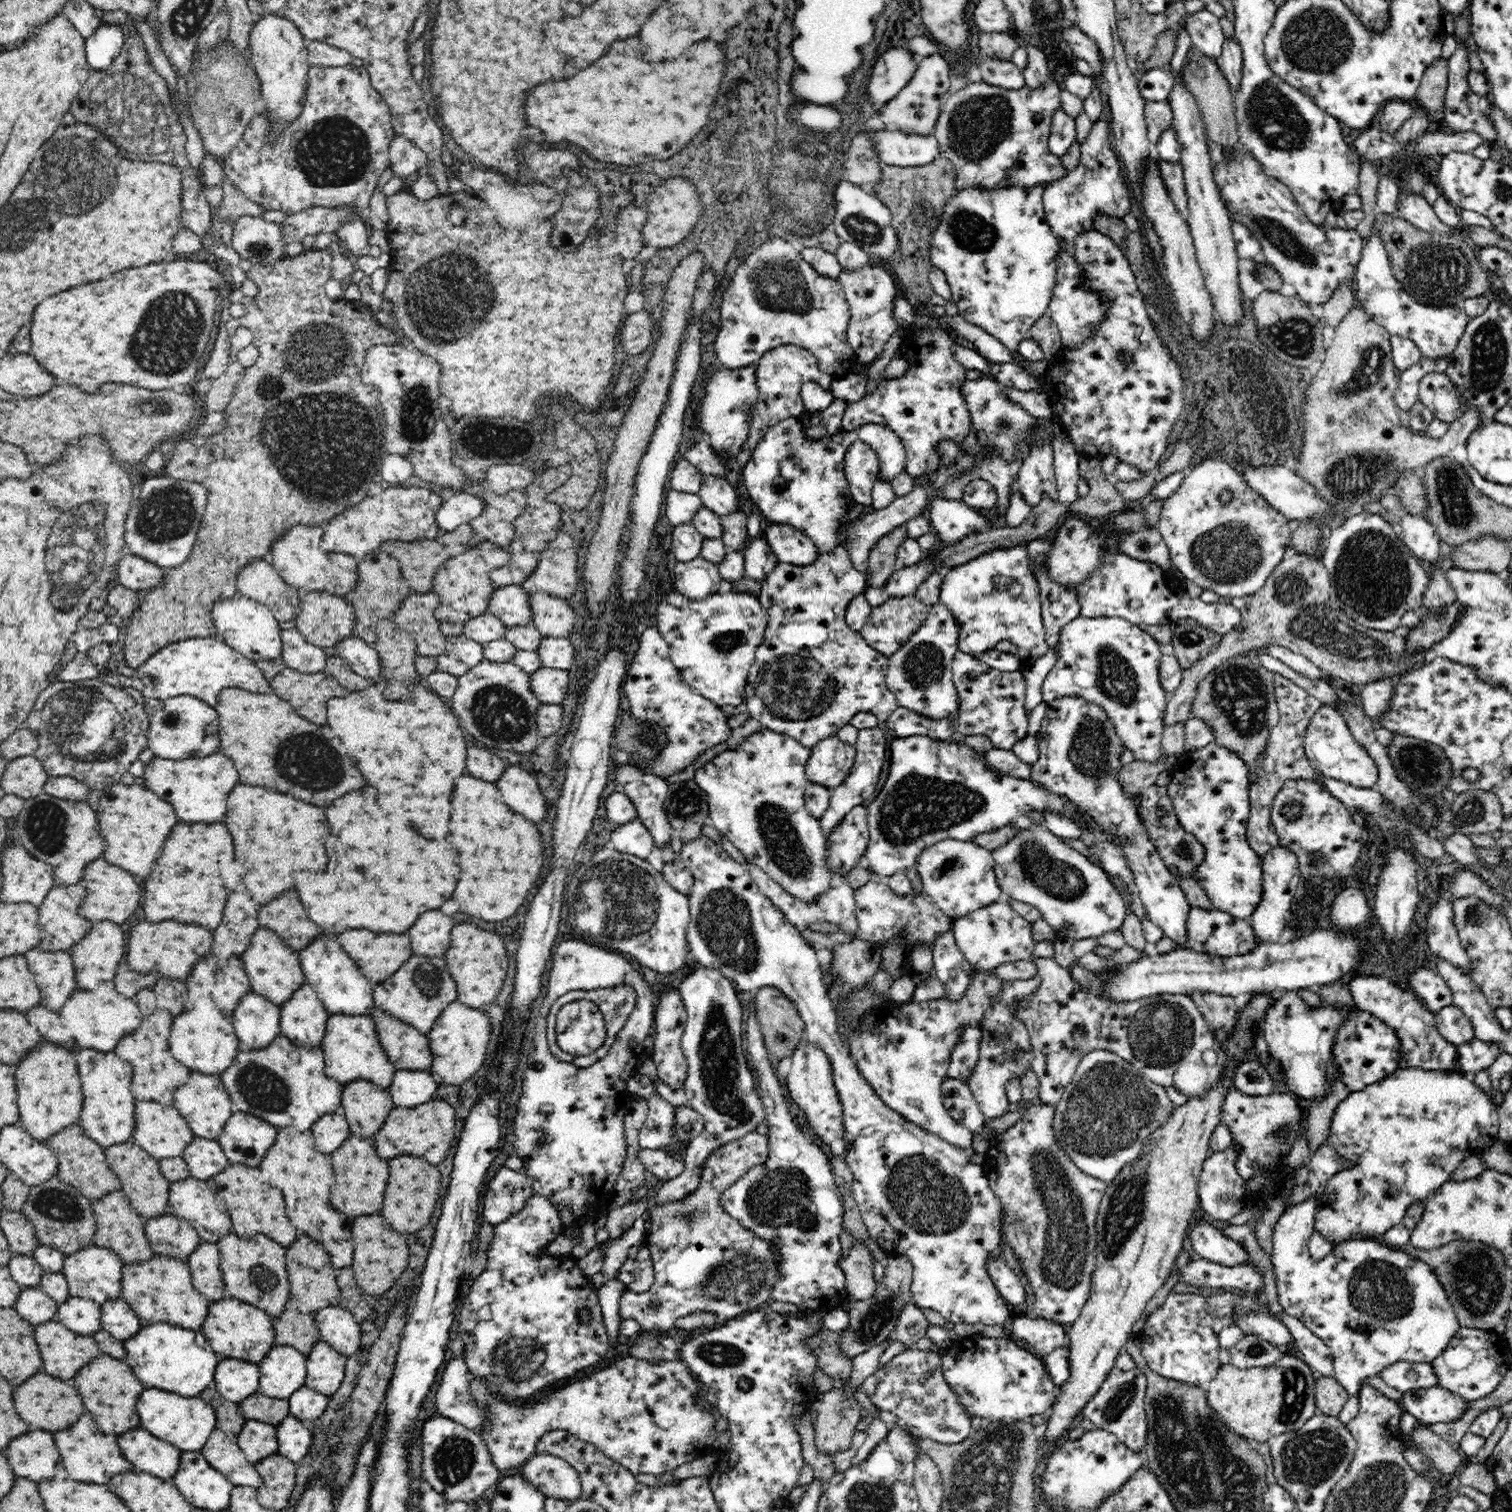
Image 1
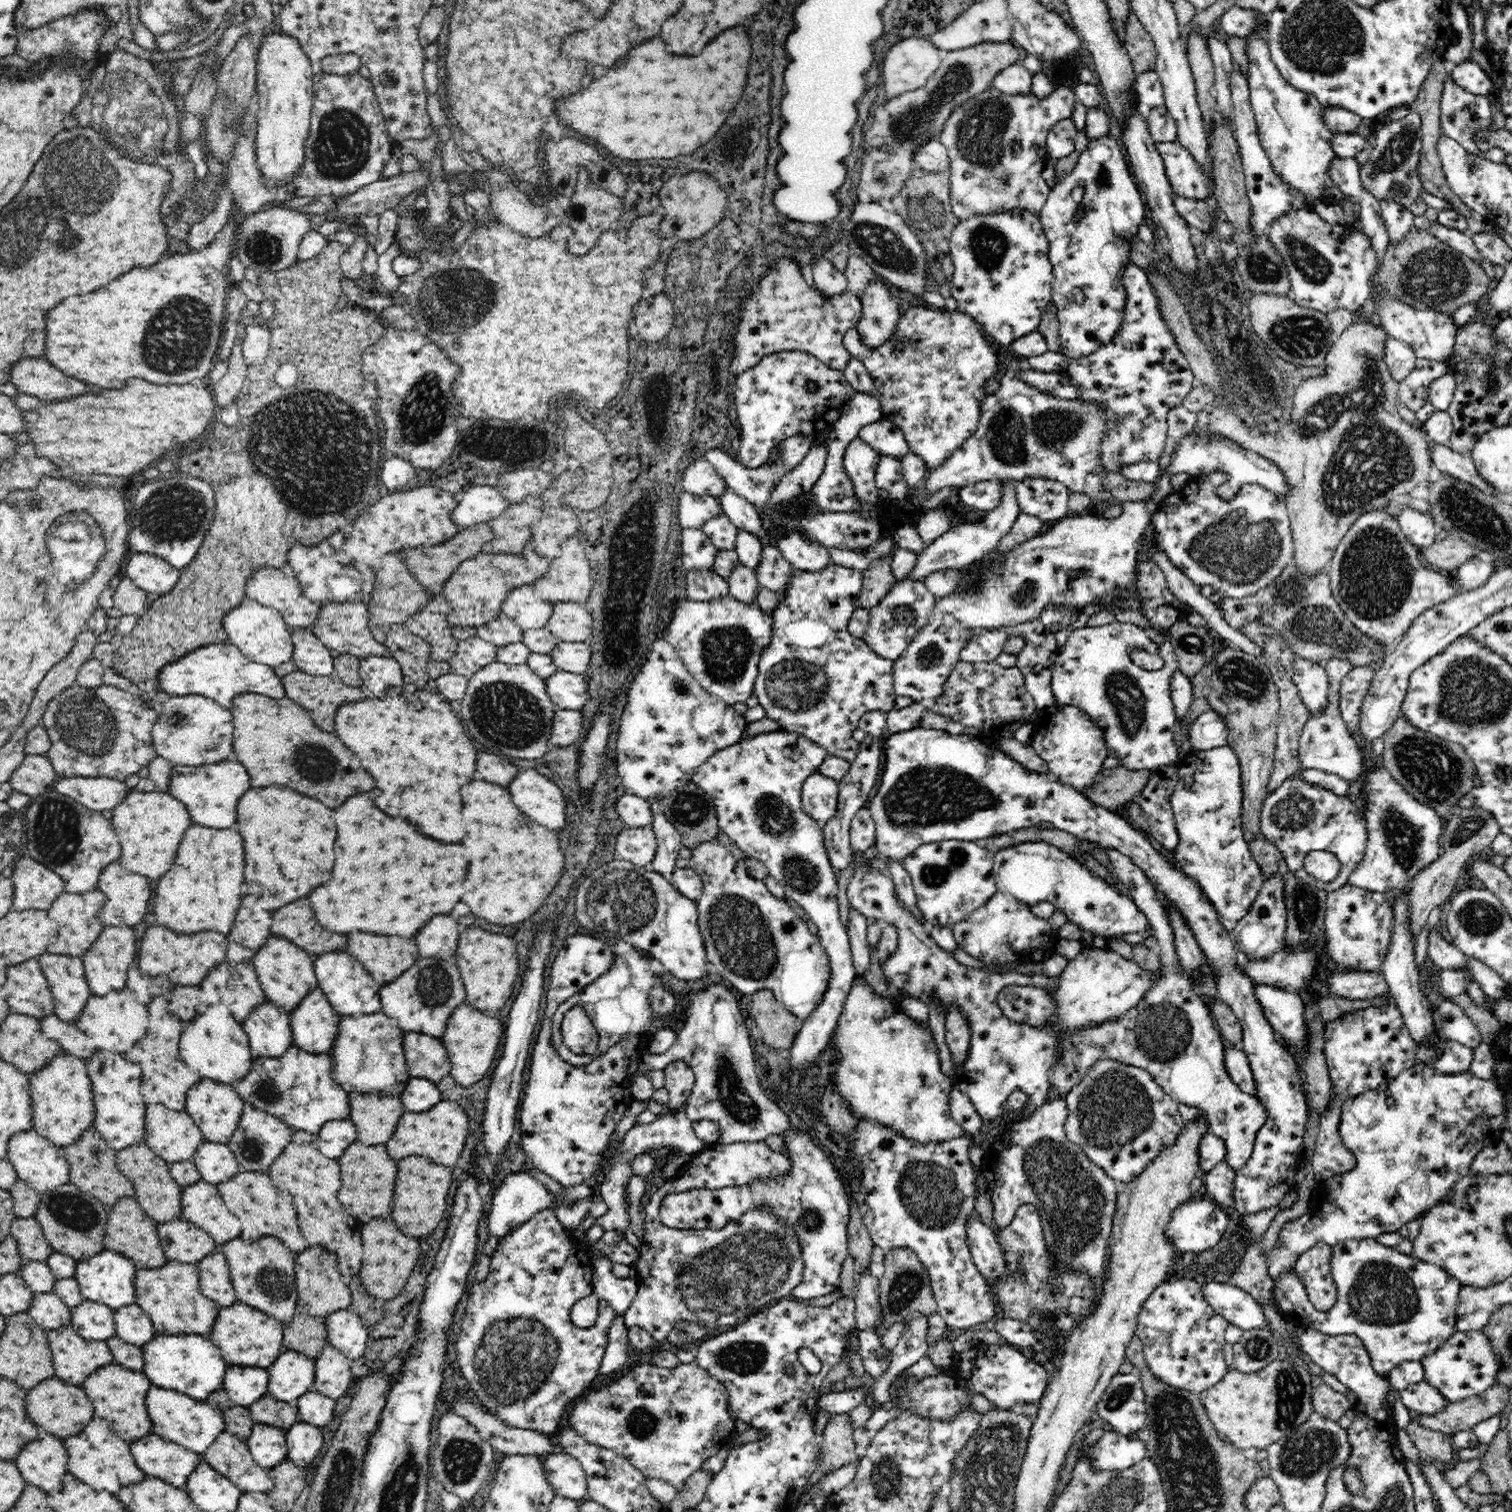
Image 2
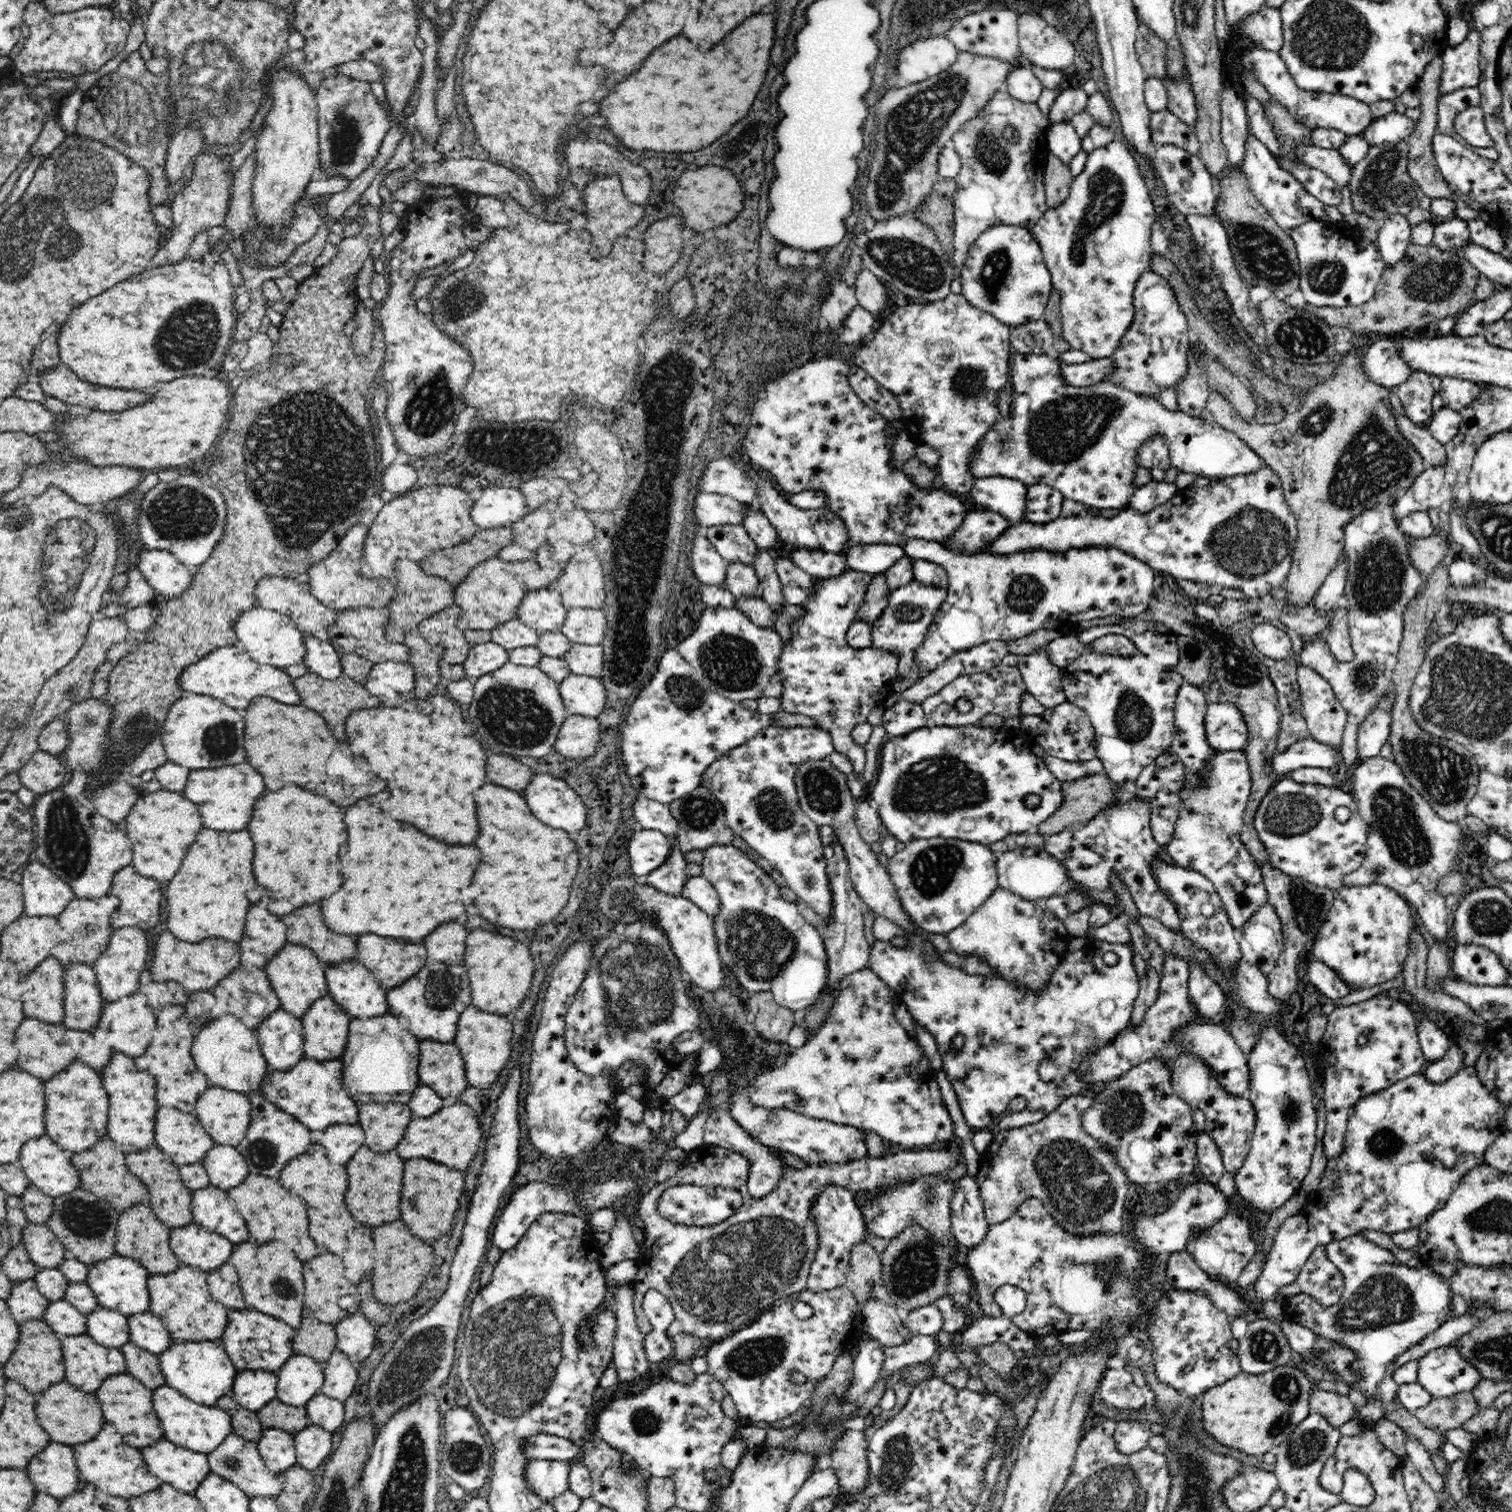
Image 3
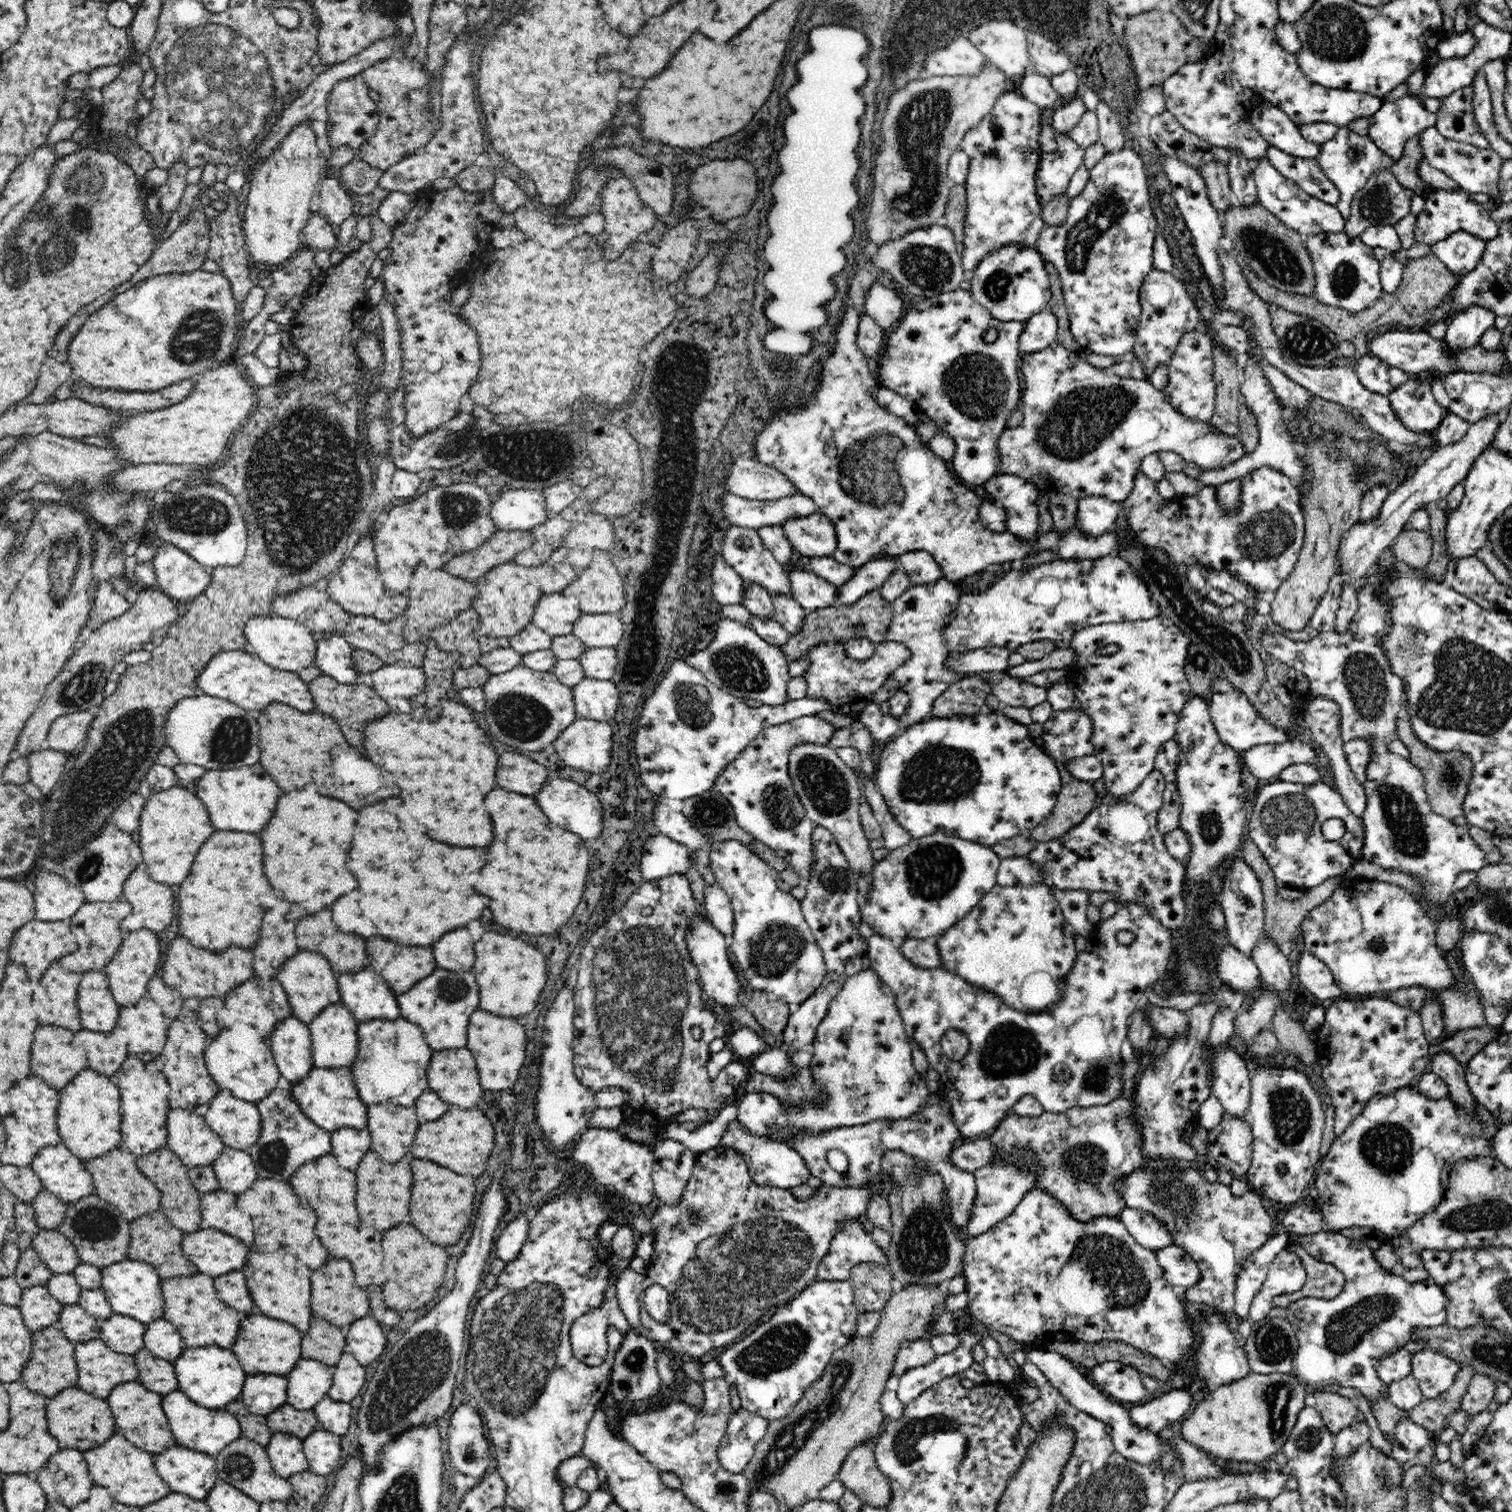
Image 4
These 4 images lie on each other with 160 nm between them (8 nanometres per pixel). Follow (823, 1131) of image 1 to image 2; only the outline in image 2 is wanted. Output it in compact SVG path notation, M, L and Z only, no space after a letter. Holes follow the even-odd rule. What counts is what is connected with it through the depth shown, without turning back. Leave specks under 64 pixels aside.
M784 730L761 733L742 739L707 758L706 762L695 770L691 781L714 799L718 828L725 832L746 856L762 861L768 868L770 876L776 878L776 881L781 884L784 893L805 910L805 914L818 928L817 934L820 937L822 948L828 956L831 977L821 1004L808 1020L801 1022L801 1028L790 1047L792 1070L798 1072L800 1068L813 1067L813 1078L805 1080L801 1077L800 1081L816 1081L815 1069L818 1066L818 1060L834 1035L846 998L852 990L851 986L857 976L857 970L853 965L849 929L844 927L838 914L838 896L836 895L838 879L823 841L823 830L814 819L805 813L801 805L802 785L804 785L806 777L817 771L827 753L828 751L824 747L814 744L814 741L807 740L806 737L799 736L798 733Z

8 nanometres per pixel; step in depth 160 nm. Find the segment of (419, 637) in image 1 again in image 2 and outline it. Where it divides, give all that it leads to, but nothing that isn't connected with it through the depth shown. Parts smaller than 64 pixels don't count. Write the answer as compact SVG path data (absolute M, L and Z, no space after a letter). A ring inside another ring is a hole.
M436 595L403 623L415 635L428 642L431 661L450 661L456 654L457 641L450 631L449 622L446 622L446 614L449 612L448 601L442 595Z

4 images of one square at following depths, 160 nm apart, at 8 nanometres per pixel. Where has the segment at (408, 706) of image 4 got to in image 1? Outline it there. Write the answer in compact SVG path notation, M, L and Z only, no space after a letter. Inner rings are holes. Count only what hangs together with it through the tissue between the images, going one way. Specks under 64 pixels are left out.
M348 636L342 641L335 647L337 655L342 657L356 674L373 679L374 683L383 683L378 652L358 636Z

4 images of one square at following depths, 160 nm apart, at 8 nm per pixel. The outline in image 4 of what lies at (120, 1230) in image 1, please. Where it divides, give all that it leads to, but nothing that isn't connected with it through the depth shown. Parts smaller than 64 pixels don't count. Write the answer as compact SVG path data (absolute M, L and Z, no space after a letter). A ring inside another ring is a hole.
M160 1210L151 1214L139 1215L130 1221L130 1242L127 1247L127 1258L150 1263L161 1279L182 1275L199 1274L194 1264L182 1254L184 1232L170 1224L166 1215Z

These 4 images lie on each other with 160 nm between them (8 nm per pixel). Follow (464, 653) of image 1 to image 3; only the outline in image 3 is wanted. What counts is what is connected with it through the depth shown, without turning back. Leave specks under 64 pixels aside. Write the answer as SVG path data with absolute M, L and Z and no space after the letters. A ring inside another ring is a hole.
M491 640L477 645L470 645L463 666L466 676L475 680L484 674L496 671L509 661L508 649Z

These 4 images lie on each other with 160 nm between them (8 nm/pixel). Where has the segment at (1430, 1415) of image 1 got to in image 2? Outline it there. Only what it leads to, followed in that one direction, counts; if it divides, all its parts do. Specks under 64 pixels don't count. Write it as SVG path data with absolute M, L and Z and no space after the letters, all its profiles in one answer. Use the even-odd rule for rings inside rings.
M1426 1381L1411 1384L1399 1391L1403 1403L1413 1415L1433 1415L1445 1409L1449 1403L1442 1394Z

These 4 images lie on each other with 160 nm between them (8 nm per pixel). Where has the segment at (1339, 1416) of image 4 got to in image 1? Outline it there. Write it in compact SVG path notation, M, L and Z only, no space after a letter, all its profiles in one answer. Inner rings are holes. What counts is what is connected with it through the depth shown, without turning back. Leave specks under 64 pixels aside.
M1333 1375L1315 1380L1315 1405L1326 1416L1337 1417L1348 1398L1345 1387Z

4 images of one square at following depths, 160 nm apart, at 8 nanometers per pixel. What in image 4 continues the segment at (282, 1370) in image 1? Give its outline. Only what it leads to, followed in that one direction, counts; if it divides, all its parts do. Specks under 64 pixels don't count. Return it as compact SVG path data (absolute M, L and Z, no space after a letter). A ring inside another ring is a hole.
M300 1358L286 1375L286 1402L298 1410L313 1410L328 1395L335 1367Z

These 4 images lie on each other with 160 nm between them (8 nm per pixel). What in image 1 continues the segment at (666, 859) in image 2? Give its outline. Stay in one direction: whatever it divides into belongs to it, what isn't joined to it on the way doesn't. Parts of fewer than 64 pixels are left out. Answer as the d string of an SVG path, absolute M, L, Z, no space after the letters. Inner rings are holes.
M630 765L618 768L616 780L624 786L639 819L653 835L653 845L662 848L670 844L672 825L663 805L668 792L665 779Z

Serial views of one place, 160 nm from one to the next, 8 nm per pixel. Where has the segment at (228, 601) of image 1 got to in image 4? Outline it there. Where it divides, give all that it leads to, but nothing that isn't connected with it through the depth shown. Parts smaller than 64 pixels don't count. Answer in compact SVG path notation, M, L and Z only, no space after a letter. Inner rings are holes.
M270 614L252 616L243 627L243 636L246 637L249 651L276 670L298 673L314 665L317 642L308 627L291 618Z

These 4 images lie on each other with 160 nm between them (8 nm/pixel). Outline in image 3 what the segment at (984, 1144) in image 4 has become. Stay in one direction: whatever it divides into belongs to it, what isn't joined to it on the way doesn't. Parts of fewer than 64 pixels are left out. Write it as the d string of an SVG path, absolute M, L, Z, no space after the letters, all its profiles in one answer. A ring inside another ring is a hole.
M703 1143L695 1150L690 1151L682 1166L675 1175L662 1183L657 1183L647 1194L639 1206L639 1216L645 1224L644 1243L640 1245L636 1256L637 1273L632 1280L634 1290L634 1310L636 1322L642 1334L652 1332L653 1326L643 1311L643 1299L650 1289L656 1289L670 1303L674 1311L674 1320L667 1327L669 1337L680 1332L692 1334L696 1338L714 1340L726 1338L728 1334L750 1325L763 1312L770 1309L773 1304L791 1299L806 1289L806 1280L810 1274L810 1266L814 1260L815 1248L818 1246L818 1236L815 1226L809 1218L807 1210L813 1203L815 1194L826 1183L837 1183L853 1194L879 1190L896 1181L911 1181L923 1173L933 1173L934 1170L951 1170L962 1156L960 1150L946 1152L944 1147L933 1149L920 1149L919 1151L903 1150L898 1154L890 1154L888 1158L848 1159L847 1162L824 1163L820 1166L807 1165L804 1169L794 1169L786 1163L782 1166L781 1177L774 1190L761 1197L754 1197L747 1189L750 1170L750 1158L745 1153L730 1151L726 1148ZM672 1186L722 1186L738 1190L742 1195L742 1206L732 1217L717 1225L696 1226L671 1224L670 1221L659 1216L657 1204L661 1194Z

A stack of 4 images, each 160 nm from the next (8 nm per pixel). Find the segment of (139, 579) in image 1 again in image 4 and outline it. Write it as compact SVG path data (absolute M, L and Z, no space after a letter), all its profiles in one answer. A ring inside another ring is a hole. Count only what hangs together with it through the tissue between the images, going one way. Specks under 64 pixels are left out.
M168 543L160 544L151 562L160 591L172 599L188 601L211 582L210 569Z

